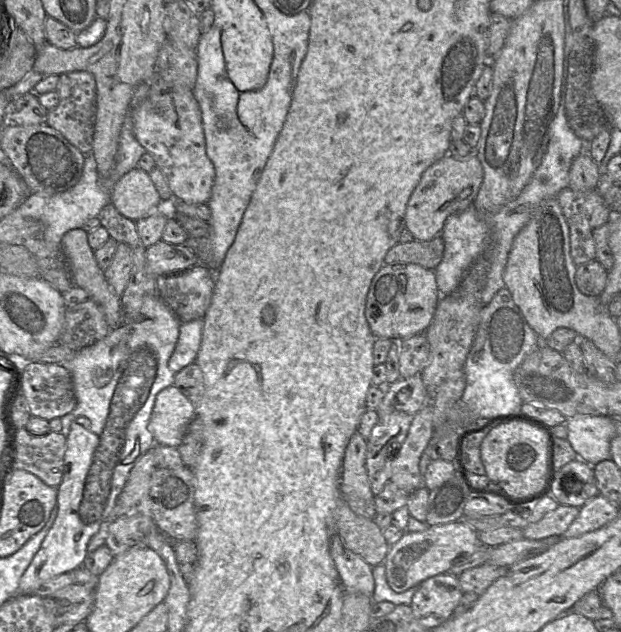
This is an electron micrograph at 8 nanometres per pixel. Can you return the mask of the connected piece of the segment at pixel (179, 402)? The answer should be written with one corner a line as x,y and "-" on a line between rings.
174,385
161,390
155,398
148,429
154,444
177,448
195,417
195,406

